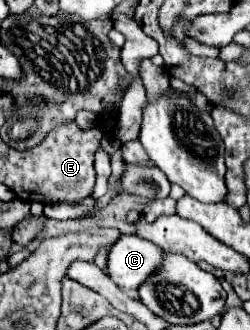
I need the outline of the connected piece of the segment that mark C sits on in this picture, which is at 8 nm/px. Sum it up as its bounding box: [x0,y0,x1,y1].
[108,234,164,290]

